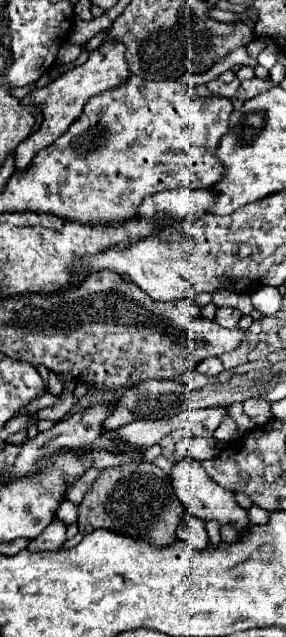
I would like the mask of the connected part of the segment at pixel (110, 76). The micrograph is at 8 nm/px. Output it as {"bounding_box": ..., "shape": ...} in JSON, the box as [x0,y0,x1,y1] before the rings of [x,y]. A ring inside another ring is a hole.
{"bounding_box":[16,41,130,169],"shape":[[[106,41],[98,49],[94,49],[90,53],[90,57],[88,57],[88,61],[84,65],[62,73],[56,81],[48,83],[46,87],[34,89],[32,93],[28,93],[22,99],[22,103],[26,103],[26,105],[42,103],[44,105],[44,111],[42,111],[44,121],[42,121],[40,129],[34,135],[30,135],[26,141],[22,141],[16,147],[16,169],[24,169],[38,151],[52,145],[70,127],[70,123],[78,119],[78,115],[82,113],[82,107],[86,105],[86,101],[90,97],[94,97],[94,95],[98,95],[98,93],[102,93],[106,89],[114,89],[114,87],[118,87],[120,83],[124,83],[130,77],[124,51],[126,51],[126,47],[120,41]]]}

